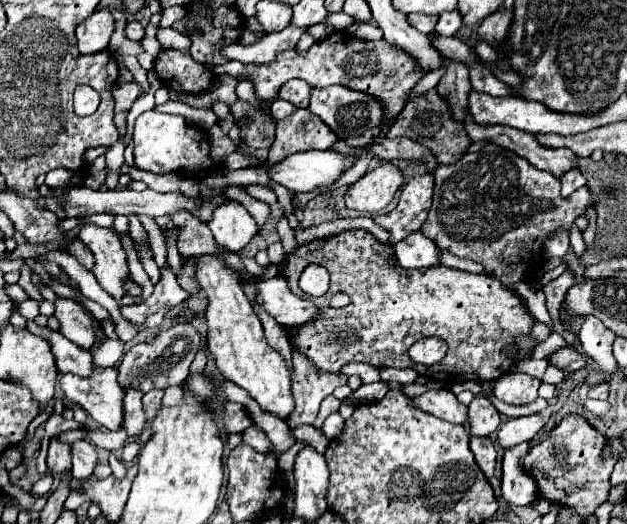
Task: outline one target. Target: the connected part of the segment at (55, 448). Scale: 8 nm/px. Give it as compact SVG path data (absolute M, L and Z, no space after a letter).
M51 440L47 468L49 468L49 474L69 474L71 472L71 448L69 448L69 444L61 444L57 440Z

